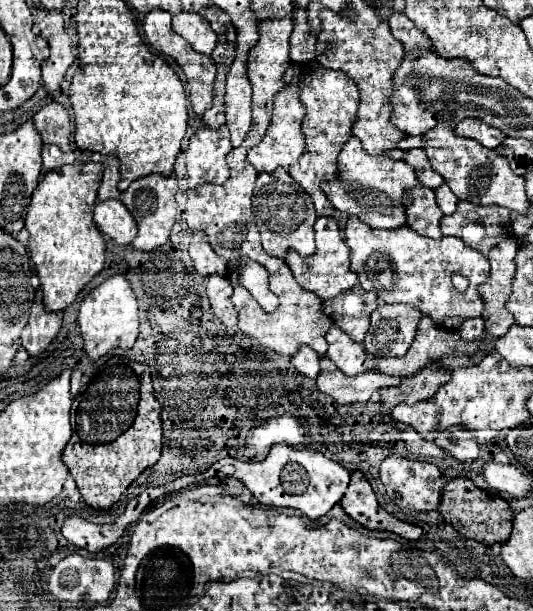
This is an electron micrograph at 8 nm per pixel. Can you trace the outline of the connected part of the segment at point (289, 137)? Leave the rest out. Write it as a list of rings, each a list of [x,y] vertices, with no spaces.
[[[289,84],[281,92],[277,92],[275,102],[273,102],[271,126],[269,126],[267,134],[263,136],[263,140],[249,150],[247,158],[255,166],[257,172],[273,172],[275,168],[289,170],[289,166],[293,166],[299,160],[299,156],[305,152],[305,136],[301,132],[305,106],[299,100],[299,90],[297,88],[299,88],[297,84]]]

